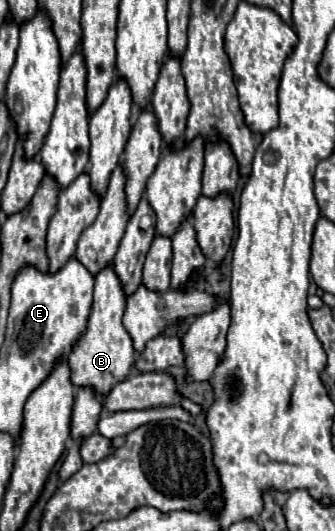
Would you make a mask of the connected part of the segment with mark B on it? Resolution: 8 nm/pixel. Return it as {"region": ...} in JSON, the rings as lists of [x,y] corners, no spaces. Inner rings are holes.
{"region":[[[107,266],[103,272],[95,276],[95,292],[93,292],[93,310],[87,322],[87,332],[81,336],[77,346],[69,356],[69,370],[71,370],[71,384],[73,386],[91,386],[97,396],[105,398],[111,388],[129,378],[135,350],[131,336],[121,324],[125,310],[125,296],[123,288],[119,288],[119,278],[115,276],[113,268]]]}

